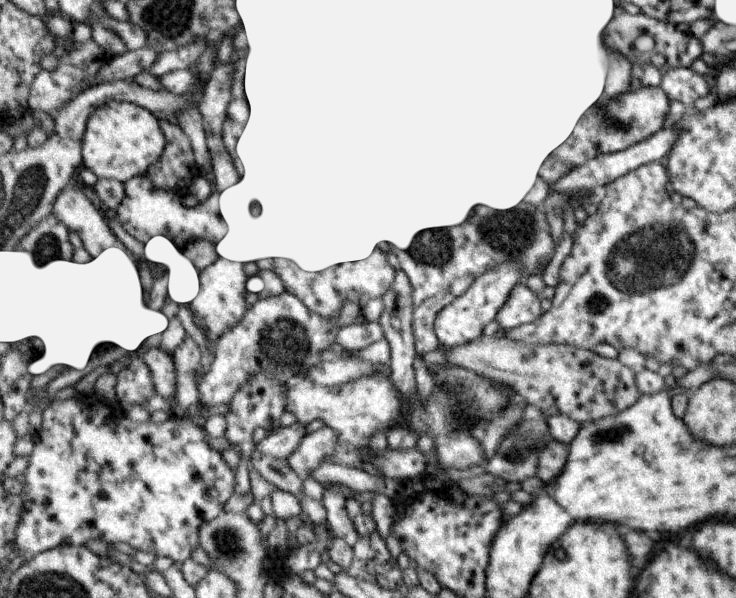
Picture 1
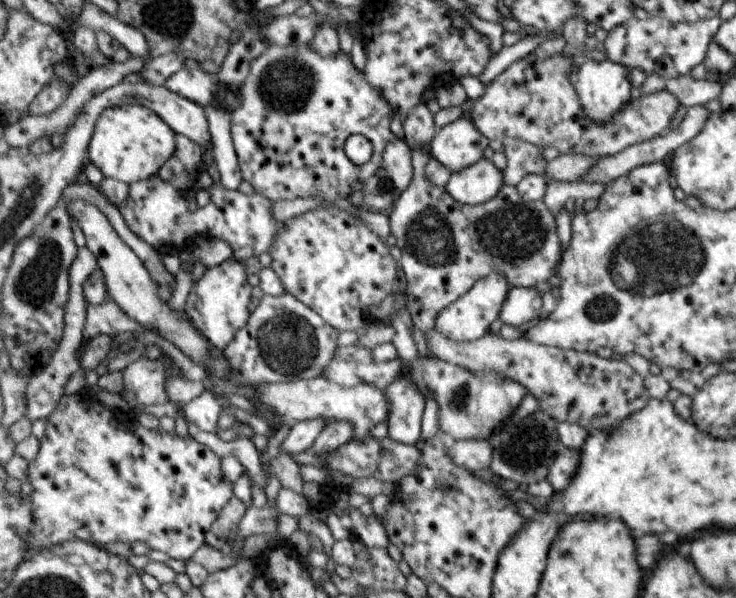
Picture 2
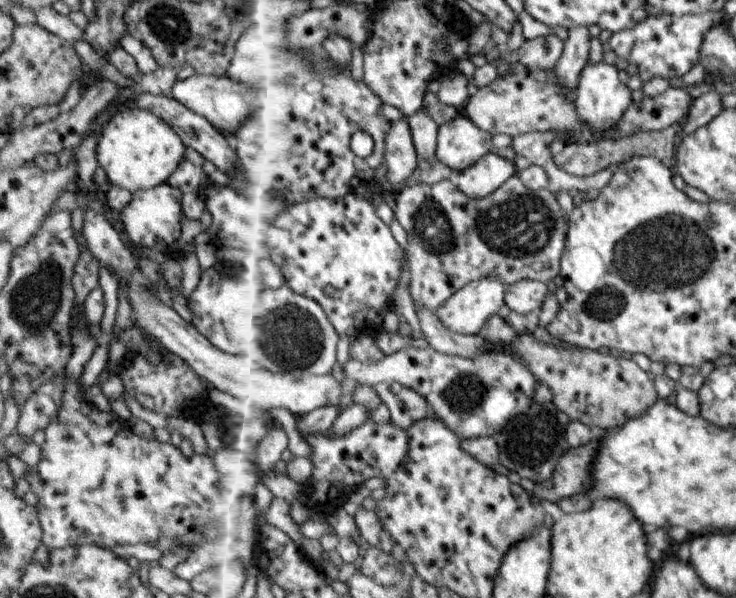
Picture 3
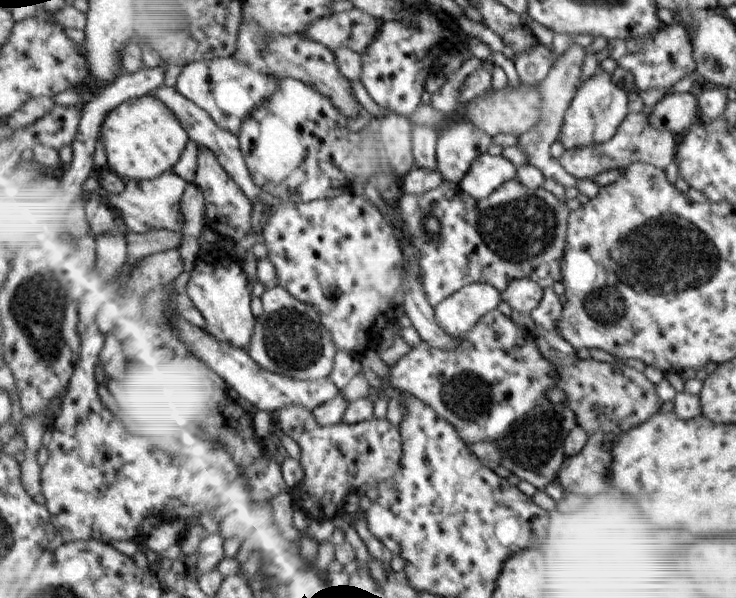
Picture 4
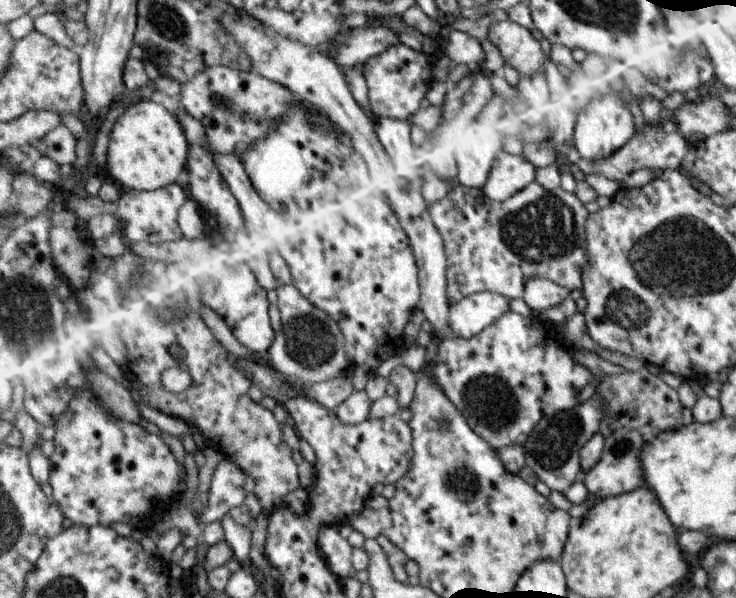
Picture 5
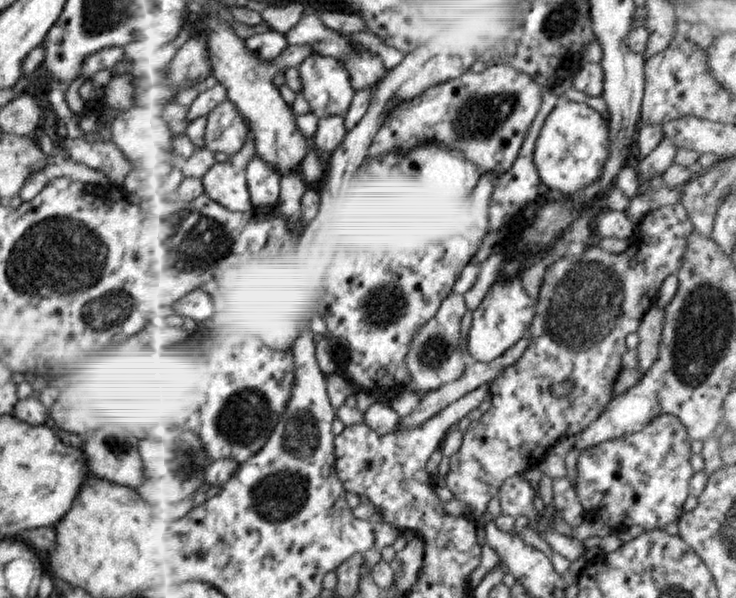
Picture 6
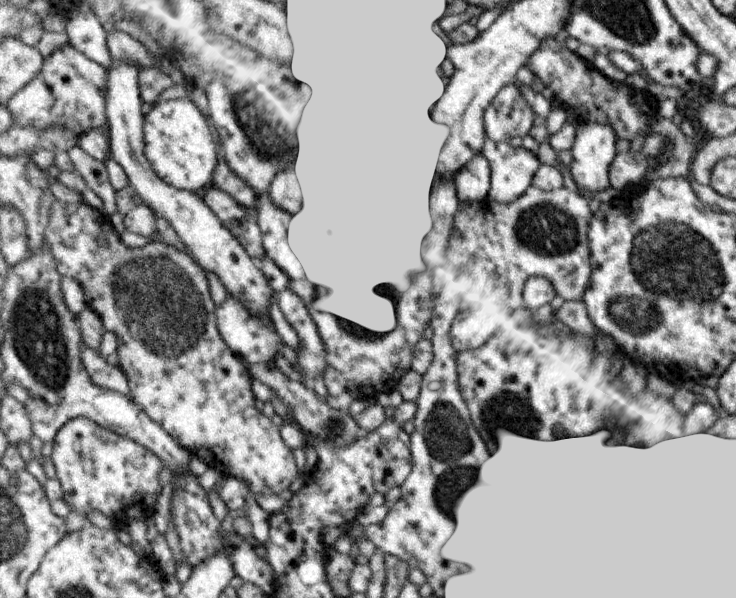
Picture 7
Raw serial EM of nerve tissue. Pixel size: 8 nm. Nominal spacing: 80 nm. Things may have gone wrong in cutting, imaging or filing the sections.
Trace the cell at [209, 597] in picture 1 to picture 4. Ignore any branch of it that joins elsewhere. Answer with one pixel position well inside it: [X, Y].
[236, 596]

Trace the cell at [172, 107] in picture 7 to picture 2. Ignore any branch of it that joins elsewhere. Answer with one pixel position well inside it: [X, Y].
[131, 143]

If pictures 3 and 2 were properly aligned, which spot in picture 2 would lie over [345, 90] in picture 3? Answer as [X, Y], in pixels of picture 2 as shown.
[345, 97]

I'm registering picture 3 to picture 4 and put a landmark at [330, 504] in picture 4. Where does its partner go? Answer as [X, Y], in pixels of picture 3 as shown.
[335, 503]

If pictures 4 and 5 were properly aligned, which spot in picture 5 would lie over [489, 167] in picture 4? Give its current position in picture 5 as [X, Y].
[502, 168]

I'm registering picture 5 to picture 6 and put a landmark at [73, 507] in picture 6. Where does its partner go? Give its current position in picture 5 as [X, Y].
[670, 510]

